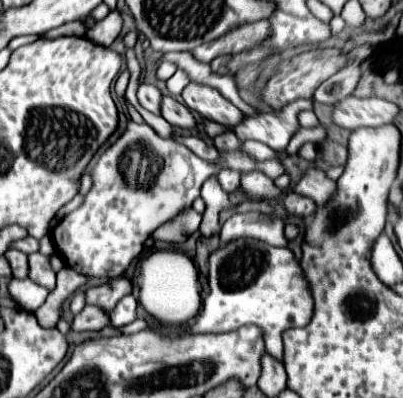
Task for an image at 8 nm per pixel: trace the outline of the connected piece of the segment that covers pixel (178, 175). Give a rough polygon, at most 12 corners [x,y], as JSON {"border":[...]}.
{"border":[[128,121],[84,203],[50,231],[64,265],[116,279],[222,167],[280,161],[216,135],[220,165]]}

